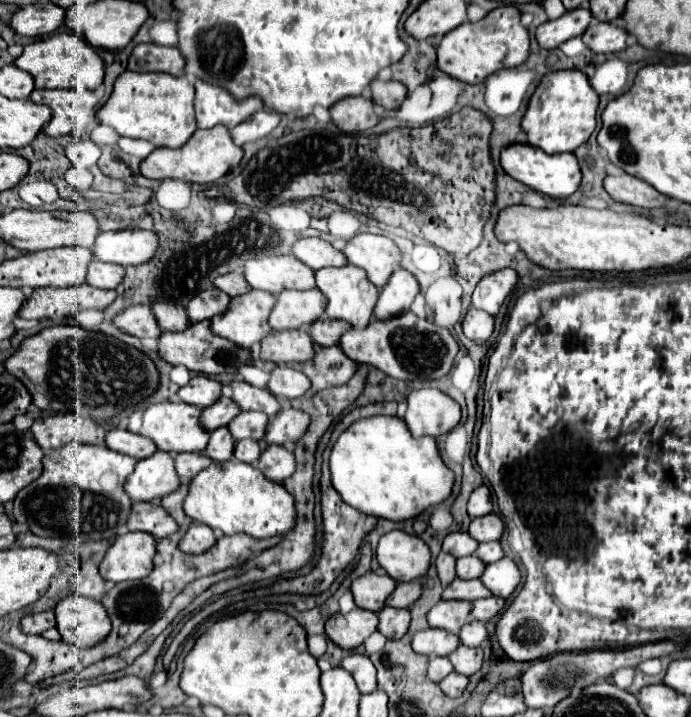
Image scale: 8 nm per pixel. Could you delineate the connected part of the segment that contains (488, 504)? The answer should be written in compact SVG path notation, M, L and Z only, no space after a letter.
M480 486L472 492L470 500L468 500L468 514L472 518L478 518L478 516L486 516L492 512L492 496L490 496L490 490L486 486Z

